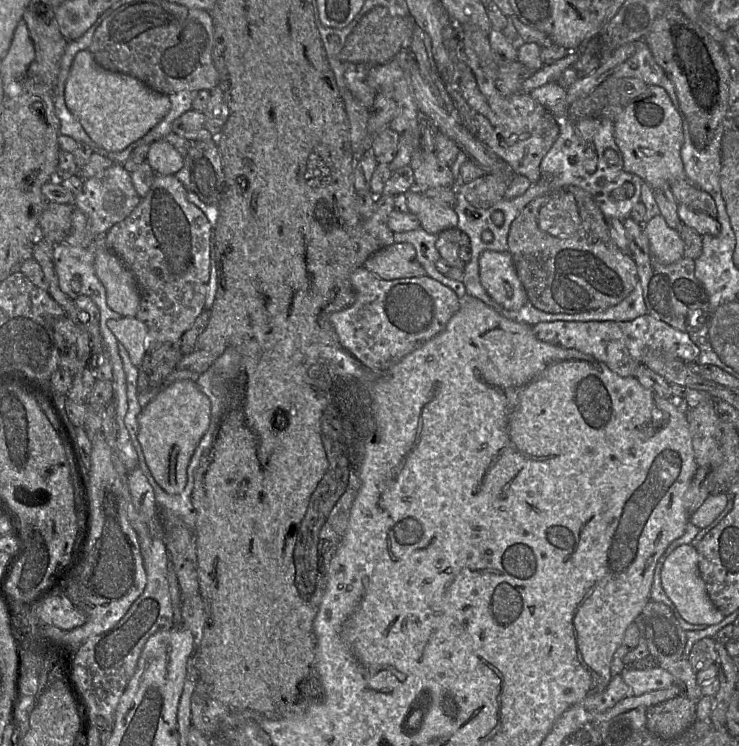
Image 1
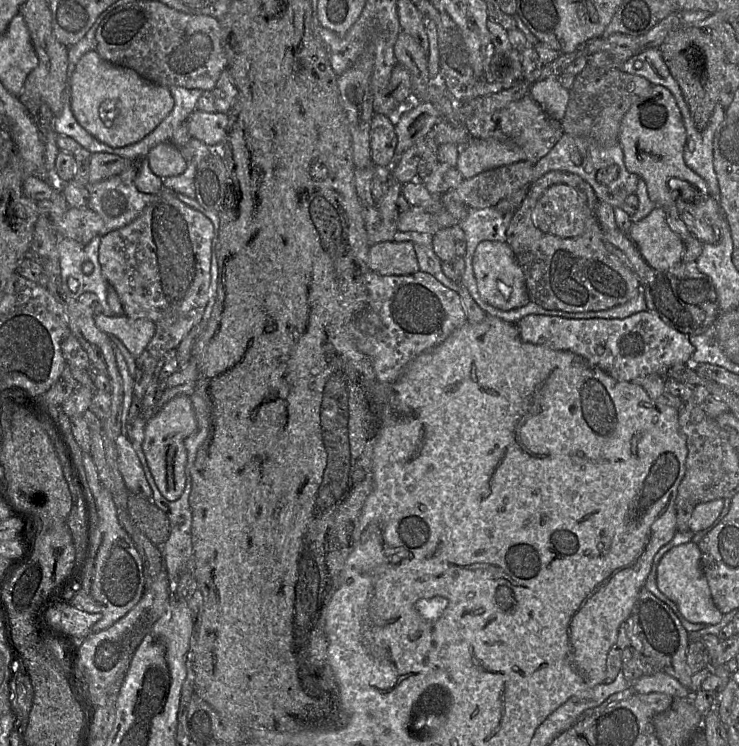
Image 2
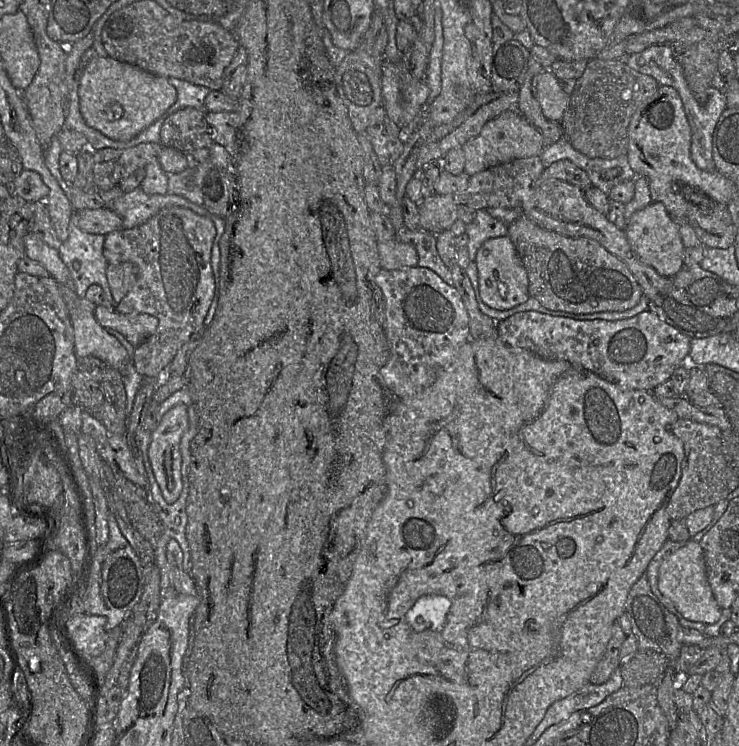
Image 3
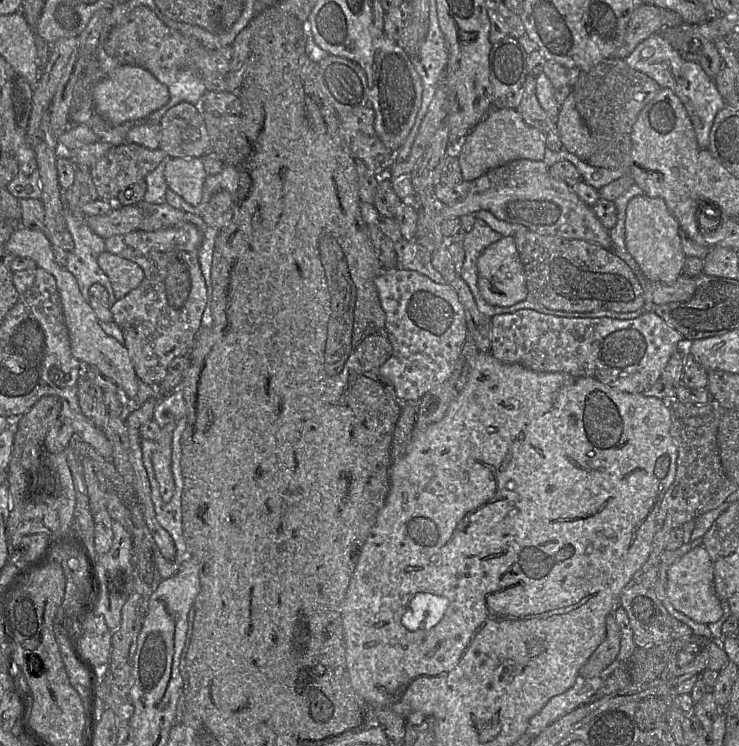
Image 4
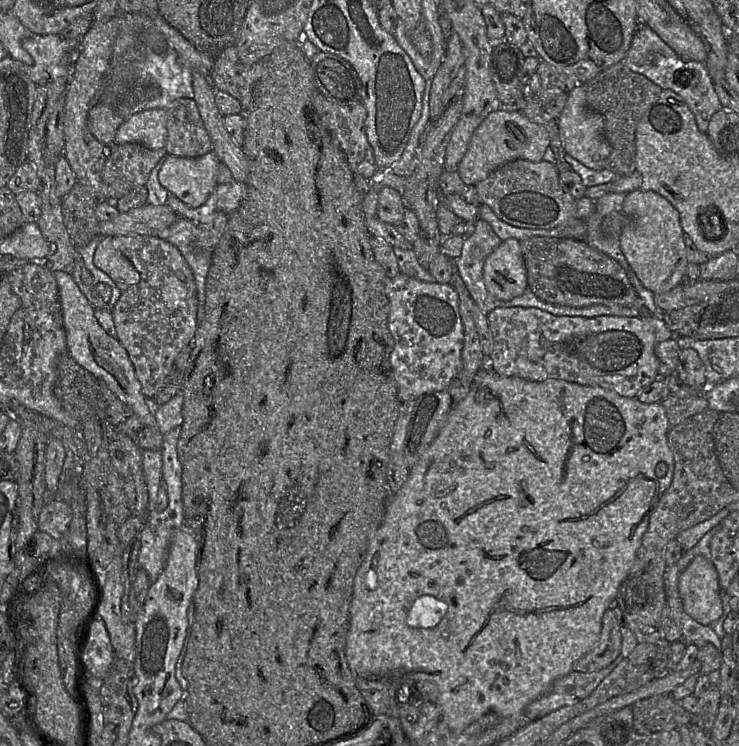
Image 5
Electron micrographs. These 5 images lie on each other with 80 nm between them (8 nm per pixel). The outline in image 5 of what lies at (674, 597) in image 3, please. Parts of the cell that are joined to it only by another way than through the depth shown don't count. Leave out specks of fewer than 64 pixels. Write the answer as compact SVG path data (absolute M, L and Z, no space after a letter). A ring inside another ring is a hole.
M694 557L680 574L678 589L684 611L698 623L708 626L722 616L718 573L710 558Z

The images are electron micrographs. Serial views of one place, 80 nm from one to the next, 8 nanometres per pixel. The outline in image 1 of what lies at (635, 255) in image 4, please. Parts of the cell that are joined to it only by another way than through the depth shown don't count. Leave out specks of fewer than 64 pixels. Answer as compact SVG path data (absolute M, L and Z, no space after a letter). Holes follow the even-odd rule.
M661 214L642 224L650 250L660 263L668 265L684 257L684 242L680 233L667 225Z

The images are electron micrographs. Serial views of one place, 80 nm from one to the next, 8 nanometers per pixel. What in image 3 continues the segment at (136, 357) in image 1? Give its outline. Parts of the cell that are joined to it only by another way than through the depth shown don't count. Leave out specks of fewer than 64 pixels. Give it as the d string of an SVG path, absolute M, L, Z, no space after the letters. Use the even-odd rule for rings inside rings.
M102 305L94 307L94 317L103 328L111 328L121 333L133 347L151 336L158 325L157 318L153 316L123 315Z

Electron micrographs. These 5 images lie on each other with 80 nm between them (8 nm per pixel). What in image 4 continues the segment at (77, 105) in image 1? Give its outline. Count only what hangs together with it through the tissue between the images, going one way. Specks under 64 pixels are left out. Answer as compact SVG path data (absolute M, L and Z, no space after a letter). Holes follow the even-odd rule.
M122 63L91 87L95 114L108 123L118 126L124 123L143 121L169 100L169 90L147 69Z

